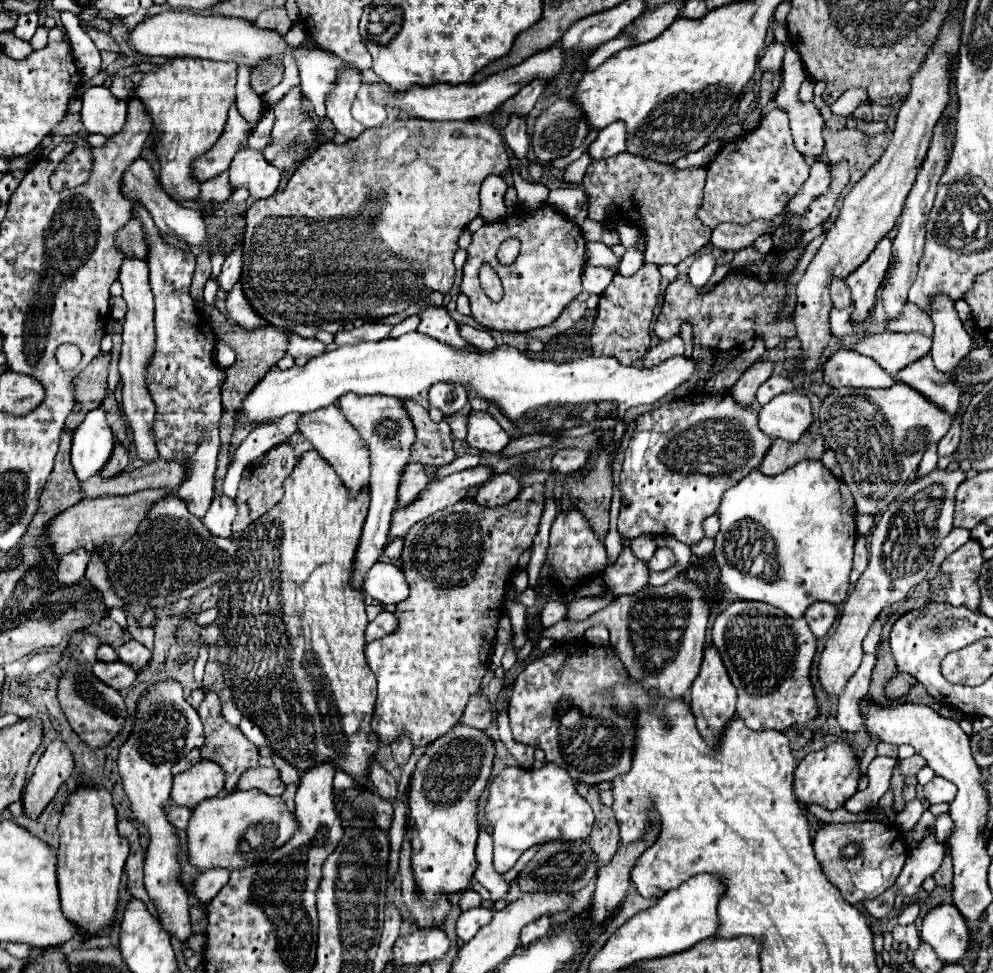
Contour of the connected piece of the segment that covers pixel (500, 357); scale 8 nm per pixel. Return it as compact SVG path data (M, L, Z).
M408 332L400 338L334 348L310 358L306 366L294 366L290 370L272 368L244 398L236 422L260 424L262 420L278 420L288 412L314 412L334 404L346 392L416 398L428 392L432 384L448 382L460 384L482 402L500 408L516 424L518 436L546 434L580 438L614 430L630 408L656 404L688 382L690 376L700 374L700 368L700 360L684 354L668 358L654 368L626 366L610 356L590 356L556 364L552 360L528 358L508 344L496 344L496 348L484 352L476 346L452 348L432 336Z

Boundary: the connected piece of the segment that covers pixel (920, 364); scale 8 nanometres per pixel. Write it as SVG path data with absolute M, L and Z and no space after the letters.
M930 356L900 370L898 380L916 388L946 412L952 414L956 412L956 402L960 400L962 392L960 388L956 388L956 380L952 380L952 376L944 376L944 372L936 372Z

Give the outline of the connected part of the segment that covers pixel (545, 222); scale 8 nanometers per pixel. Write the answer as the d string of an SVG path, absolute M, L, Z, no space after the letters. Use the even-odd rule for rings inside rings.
M550 204L536 210L522 208L518 216L510 216L500 224L484 224L472 234L460 292L468 296L472 316L484 328L498 332L528 332L552 324L564 306L582 292L580 276L584 264L586 240L580 232L580 226L570 224L570 220ZM508 238L516 238L520 242L520 254L512 264L500 264L496 254ZM482 262L492 264L502 280L504 296L500 302L492 302L480 288L478 268Z

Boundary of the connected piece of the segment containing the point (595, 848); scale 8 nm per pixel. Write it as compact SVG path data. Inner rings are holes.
M580 784L578 792L588 800L588 804L594 810L596 824L594 824L594 830L590 834L590 848L596 856L598 868L604 868L604 864L608 864L608 860L612 860L612 856L616 854L616 848L620 844L616 816L612 812L612 808L604 806L598 800L598 790L592 790L588 784Z

